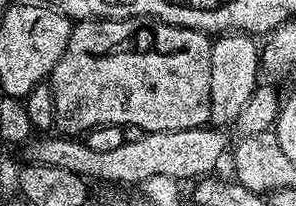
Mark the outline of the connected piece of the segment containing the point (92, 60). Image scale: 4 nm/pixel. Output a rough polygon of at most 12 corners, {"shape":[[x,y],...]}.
{"shape":[[73,25],[56,126],[209,125],[205,31]]}

